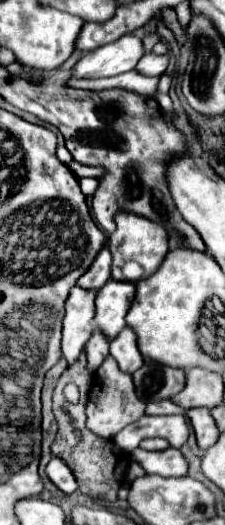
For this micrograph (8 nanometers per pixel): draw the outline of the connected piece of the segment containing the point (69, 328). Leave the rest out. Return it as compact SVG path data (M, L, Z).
M74 286L66 300L66 316L62 324L62 356L74 364L84 350L84 344L94 332L94 296L96 290Z

